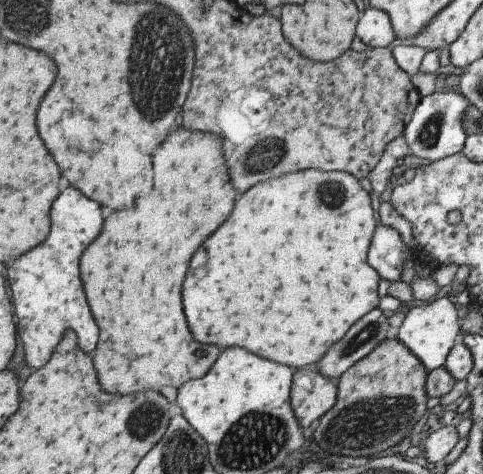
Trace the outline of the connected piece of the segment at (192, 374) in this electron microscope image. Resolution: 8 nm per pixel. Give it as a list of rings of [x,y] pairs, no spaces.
[[[177,128],[175,132],[171,132],[171,136],[167,136],[167,144],[163,144],[163,148],[159,148],[159,152],[155,152],[155,192],[147,200],[145,218],[143,220],[141,218],[125,218],[125,212],[113,212],[107,218],[107,224],[103,228],[103,236],[99,236],[99,240],[95,244],[91,244],[91,248],[87,248],[85,256],[83,256],[83,280],[87,284],[91,310],[95,312],[95,318],[99,320],[99,328],[101,328],[99,352],[95,352],[95,368],[99,368],[99,380],[107,392],[131,394],[131,392],[149,390],[149,388],[159,390],[161,386],[175,386],[177,388],[186,380],[202,377],[220,355],[215,346],[205,346],[205,344],[197,344],[195,340],[191,340],[191,334],[187,330],[187,324],[185,324],[185,318],[181,312],[181,282],[183,282],[183,274],[187,270],[187,262],[189,262],[191,254],[229,216],[233,200],[235,200],[235,190],[227,178],[227,166],[223,160],[219,136],[211,136],[211,132],[191,132],[185,128]]]

